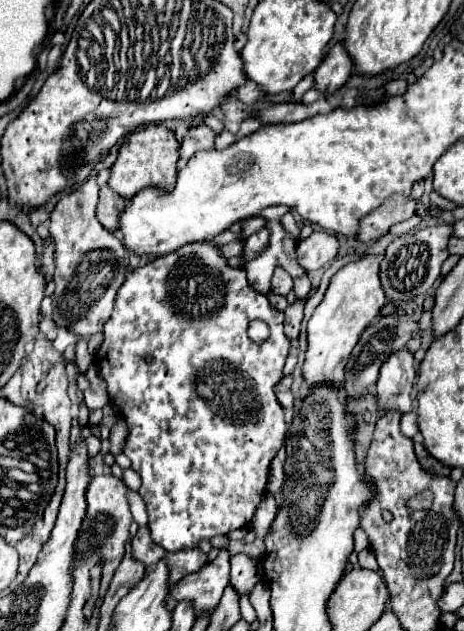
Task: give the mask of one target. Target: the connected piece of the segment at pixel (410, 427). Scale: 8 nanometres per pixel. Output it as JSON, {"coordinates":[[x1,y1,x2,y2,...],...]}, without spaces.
{"coordinates":[[413,412,403,414,400,422,400,430,409,438,418,434,417,414,414,414]]}

